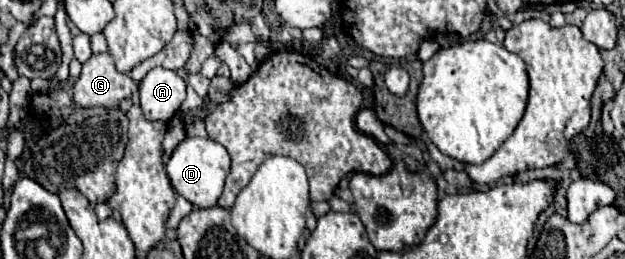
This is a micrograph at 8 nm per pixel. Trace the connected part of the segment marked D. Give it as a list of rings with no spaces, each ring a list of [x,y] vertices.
[[[186,137],[170,155],[170,159],[164,165],[166,175],[170,179],[172,189],[182,195],[186,201],[190,201],[196,207],[214,207],[222,187],[224,179],[230,169],[230,155],[228,151],[212,141],[212,139],[202,139],[202,137]]]

